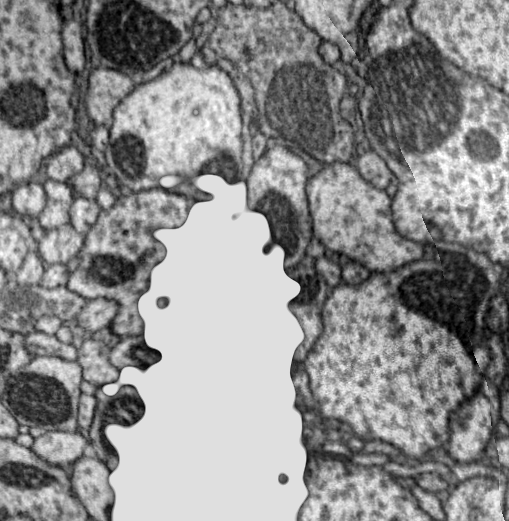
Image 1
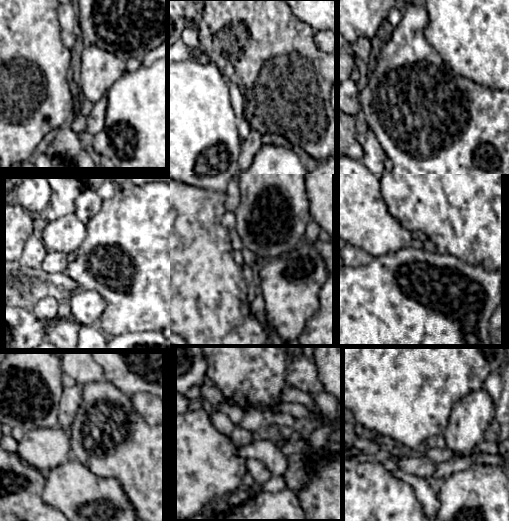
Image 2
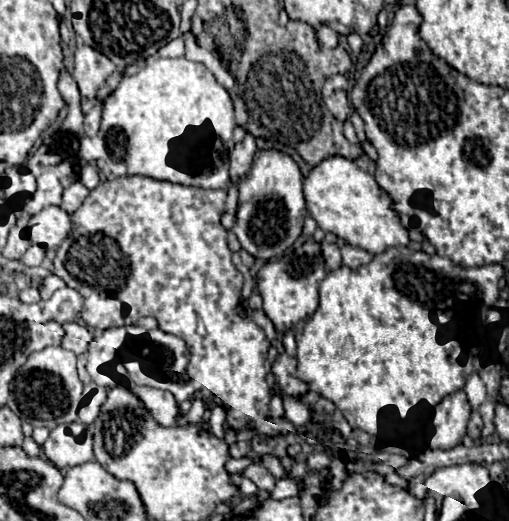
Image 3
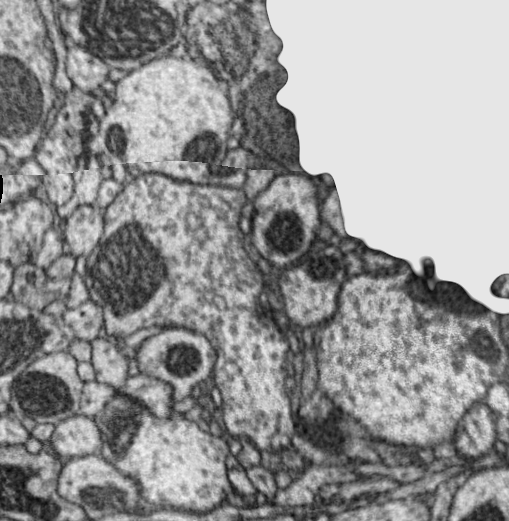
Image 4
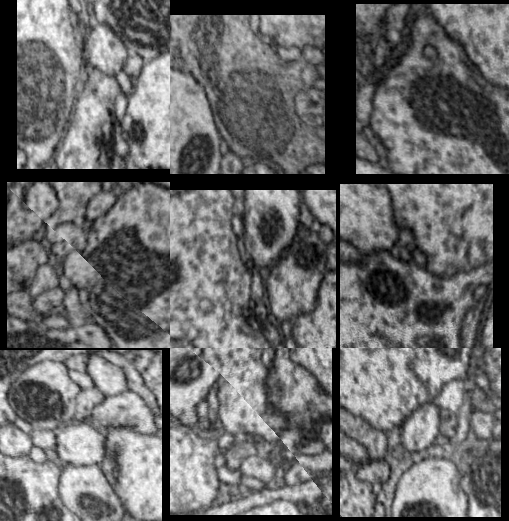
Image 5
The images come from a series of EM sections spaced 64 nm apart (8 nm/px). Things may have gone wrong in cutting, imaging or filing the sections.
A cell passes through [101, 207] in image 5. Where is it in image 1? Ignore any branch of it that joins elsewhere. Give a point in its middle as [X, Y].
[84, 214]

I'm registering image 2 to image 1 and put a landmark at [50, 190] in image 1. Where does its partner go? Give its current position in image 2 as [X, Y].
[53, 183]

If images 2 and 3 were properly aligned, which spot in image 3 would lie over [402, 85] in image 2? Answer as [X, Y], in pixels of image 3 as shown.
[389, 80]

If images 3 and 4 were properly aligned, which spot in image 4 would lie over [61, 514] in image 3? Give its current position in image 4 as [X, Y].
[63, 504]

